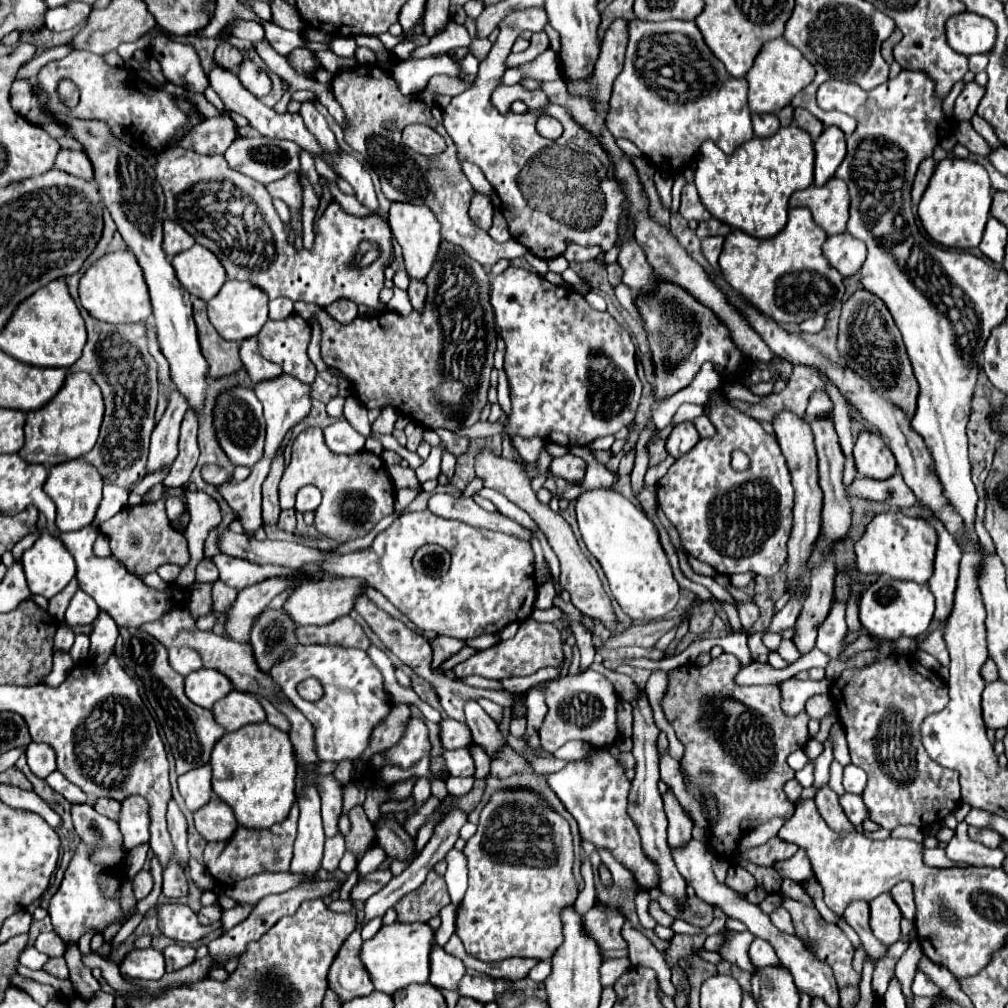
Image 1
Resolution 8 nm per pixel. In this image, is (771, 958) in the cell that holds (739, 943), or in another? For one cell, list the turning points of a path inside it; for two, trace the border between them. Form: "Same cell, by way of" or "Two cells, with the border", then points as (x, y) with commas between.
Two cells, with the border (756, 938), (751, 943), (751, 946), (748, 950), (751, 963), (756, 968)

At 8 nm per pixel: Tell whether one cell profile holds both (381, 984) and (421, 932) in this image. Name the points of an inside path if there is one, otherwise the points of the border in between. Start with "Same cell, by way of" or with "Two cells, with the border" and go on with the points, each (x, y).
Same cell, by way of (402, 959)

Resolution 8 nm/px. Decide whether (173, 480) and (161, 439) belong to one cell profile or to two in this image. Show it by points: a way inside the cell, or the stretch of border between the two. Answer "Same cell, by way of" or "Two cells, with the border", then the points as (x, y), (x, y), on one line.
Two cells, with the border (170, 466), (178, 455), (181, 423), (187, 411), (190, 410)

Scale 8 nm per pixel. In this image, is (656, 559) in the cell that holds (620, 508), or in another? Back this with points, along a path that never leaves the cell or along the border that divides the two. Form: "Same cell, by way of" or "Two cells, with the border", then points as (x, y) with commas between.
Same cell, by way of (624, 539)

